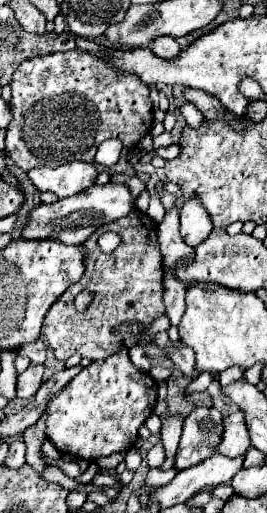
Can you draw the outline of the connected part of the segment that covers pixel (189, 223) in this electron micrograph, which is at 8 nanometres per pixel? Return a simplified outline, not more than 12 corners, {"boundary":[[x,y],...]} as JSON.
{"boundary":[[196,196],[184,200],[180,234],[198,246],[212,232],[212,220]]}

